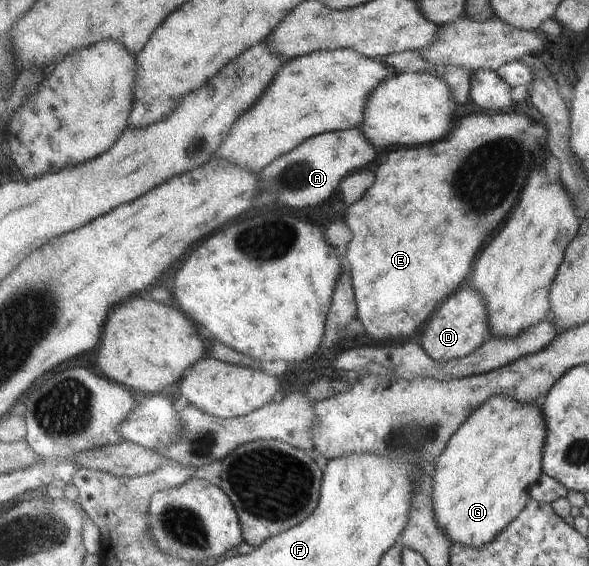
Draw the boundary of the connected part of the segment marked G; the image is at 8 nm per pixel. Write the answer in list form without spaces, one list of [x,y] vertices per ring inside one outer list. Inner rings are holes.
[[[505,396],[492,397],[491,400],[486,401],[476,412],[472,413],[472,416],[464,423],[460,431],[452,437],[451,441],[448,443],[448,448],[434,461],[433,467],[431,468],[434,477],[432,493],[433,509],[437,523],[444,531],[444,534],[453,543],[461,544],[468,548],[483,549],[491,544],[492,541],[495,540],[505,528],[508,528],[509,524],[512,524],[513,521],[524,512],[524,509],[528,507],[533,484],[536,484],[544,473],[542,468],[542,457],[546,438],[546,423],[540,404],[542,404],[541,401],[539,401],[537,405],[522,404],[517,400],[511,400]]]

